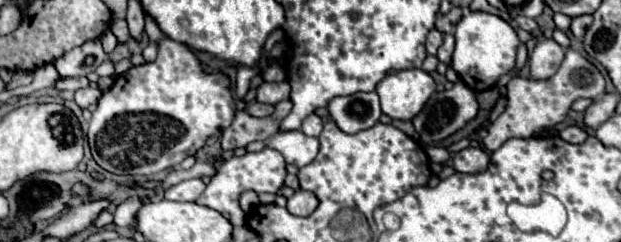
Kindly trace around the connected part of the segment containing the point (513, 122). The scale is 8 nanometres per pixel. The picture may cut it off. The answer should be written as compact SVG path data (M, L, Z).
M572 48L566 50L566 56L562 60L562 66L558 72L548 80L532 80L532 78L512 78L508 82L508 106L506 110L490 124L488 136L484 138L484 146L488 152L498 150L506 140L510 138L530 138L536 136L542 128L550 128L558 122L562 122L578 98L598 98L604 94L604 76L600 70L586 60L582 54L574 52Z

